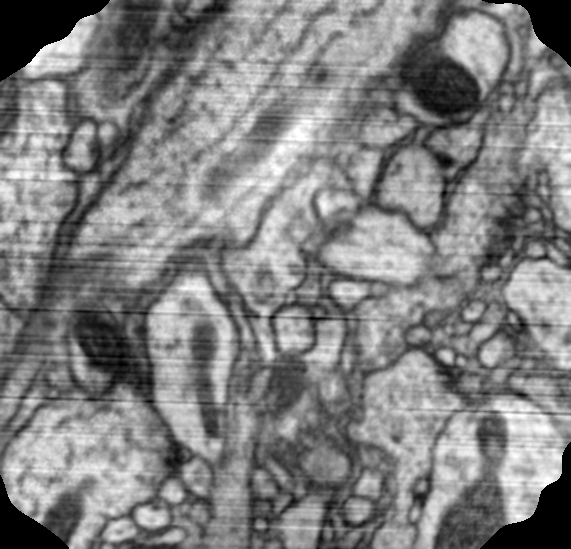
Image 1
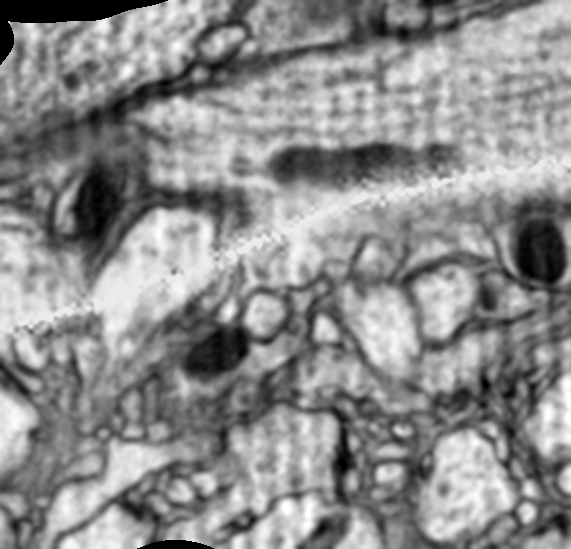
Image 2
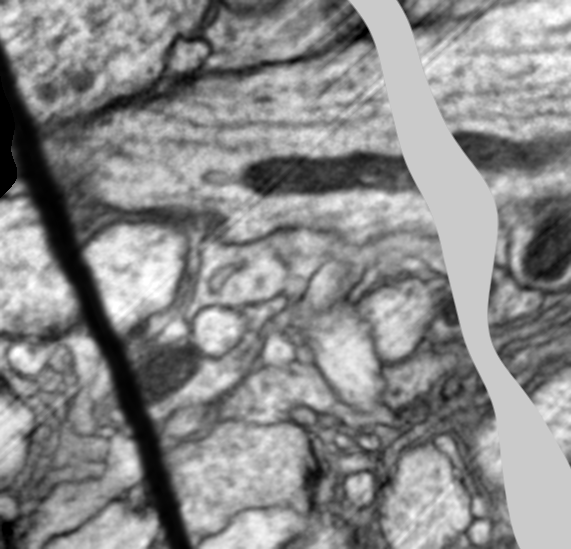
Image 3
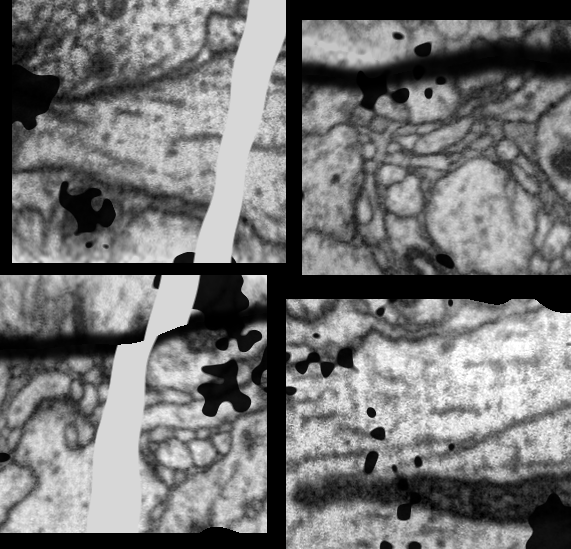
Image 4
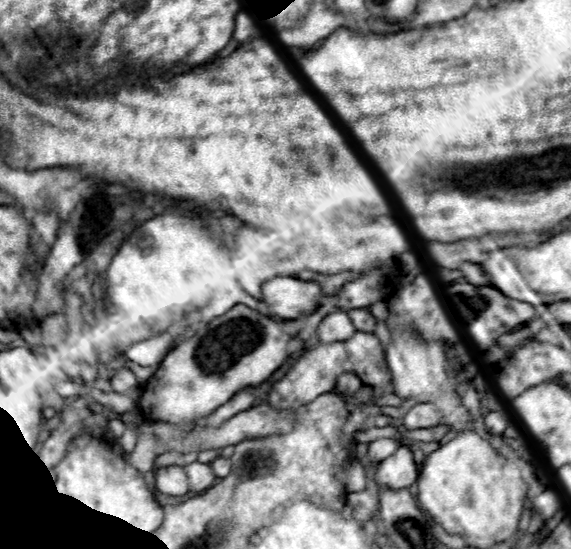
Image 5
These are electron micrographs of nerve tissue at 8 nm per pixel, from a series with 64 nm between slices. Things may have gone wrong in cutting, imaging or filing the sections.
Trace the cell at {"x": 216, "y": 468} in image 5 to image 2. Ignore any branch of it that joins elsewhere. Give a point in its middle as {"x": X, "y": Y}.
{"x": 227, "y": 469}

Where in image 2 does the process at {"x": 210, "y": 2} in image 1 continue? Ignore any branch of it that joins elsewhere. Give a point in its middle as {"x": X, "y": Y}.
{"x": 402, "y": 16}

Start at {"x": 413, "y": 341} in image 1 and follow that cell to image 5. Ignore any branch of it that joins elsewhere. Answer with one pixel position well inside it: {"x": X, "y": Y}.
{"x": 349, "y": 383}

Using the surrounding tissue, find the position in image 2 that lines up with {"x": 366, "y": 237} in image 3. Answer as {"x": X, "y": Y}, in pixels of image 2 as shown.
{"x": 404, "y": 220}

